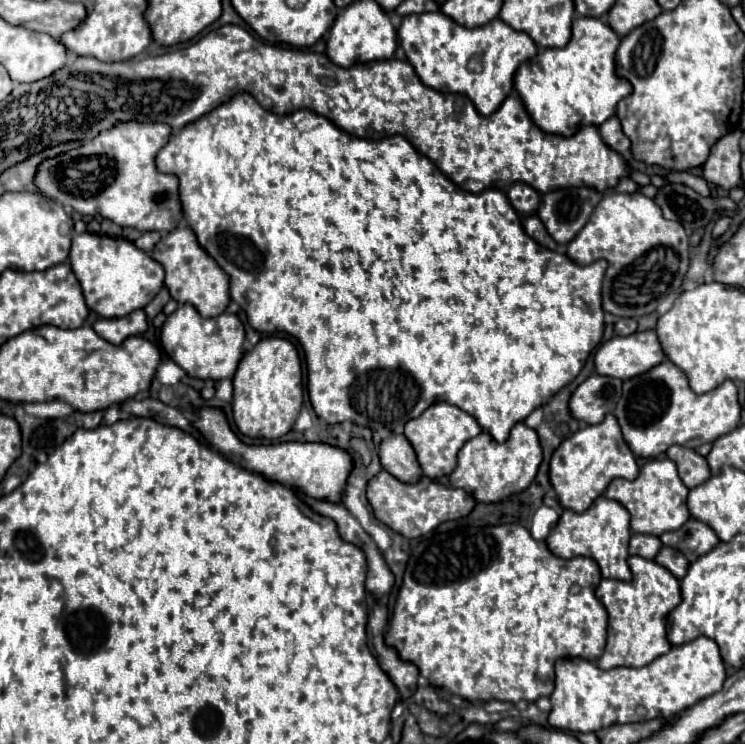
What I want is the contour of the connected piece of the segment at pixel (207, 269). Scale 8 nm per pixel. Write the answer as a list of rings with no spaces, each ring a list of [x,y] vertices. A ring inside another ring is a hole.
[[[178,226],[168,236],[164,236],[156,248],[150,252],[166,270],[166,288],[178,304],[194,304],[198,312],[206,318],[220,316],[230,304],[230,278],[216,264],[216,260],[198,244],[196,234],[190,226]]]

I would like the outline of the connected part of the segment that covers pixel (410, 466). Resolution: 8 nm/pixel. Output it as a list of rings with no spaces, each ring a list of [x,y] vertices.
[[[390,434],[380,442],[380,464],[402,482],[416,482],[422,474],[414,448],[404,434]]]

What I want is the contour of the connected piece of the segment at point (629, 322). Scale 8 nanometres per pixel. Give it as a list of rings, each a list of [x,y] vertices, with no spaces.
[[[620,318],[614,326],[618,336],[630,336],[636,332],[636,320],[634,318]]]

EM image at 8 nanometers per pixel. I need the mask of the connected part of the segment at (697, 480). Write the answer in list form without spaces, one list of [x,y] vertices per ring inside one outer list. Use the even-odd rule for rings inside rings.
[[[670,446],[666,456],[670,460],[676,462],[678,466],[678,474],[682,478],[682,482],[688,488],[696,488],[698,484],[706,482],[710,478],[710,468],[704,456],[700,456],[696,450],[692,448],[684,448],[684,446]]]

